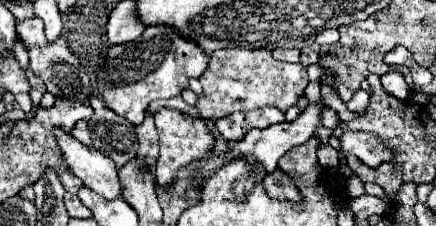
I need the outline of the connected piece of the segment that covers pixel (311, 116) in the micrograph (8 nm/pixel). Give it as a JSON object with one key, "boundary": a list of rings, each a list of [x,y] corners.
{"boundary":[[[314,101],[306,107],[304,113],[300,113],[294,121],[290,123],[278,123],[278,125],[270,125],[266,129],[250,129],[250,133],[244,135],[244,139],[240,139],[238,143],[232,145],[232,149],[226,153],[226,161],[232,161],[232,159],[254,159],[258,165],[264,167],[266,173],[272,173],[278,169],[278,159],[292,147],[296,145],[302,145],[306,141],[310,141],[318,127],[322,125],[322,111],[324,111],[324,101]]]}

